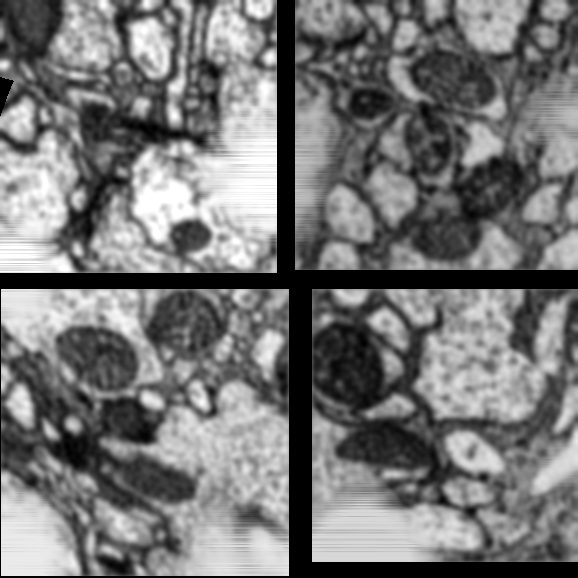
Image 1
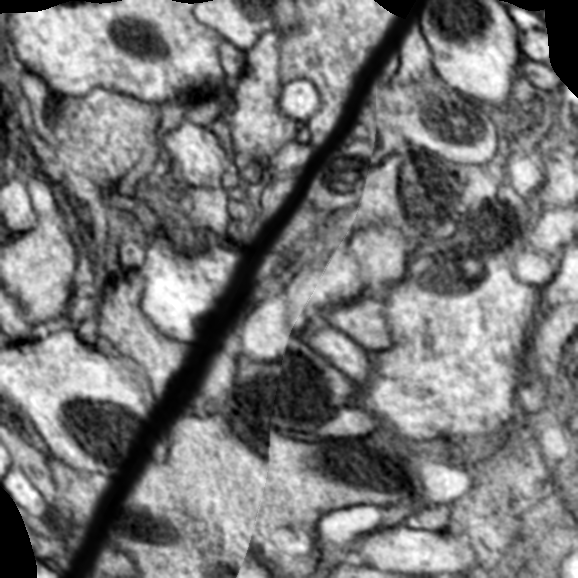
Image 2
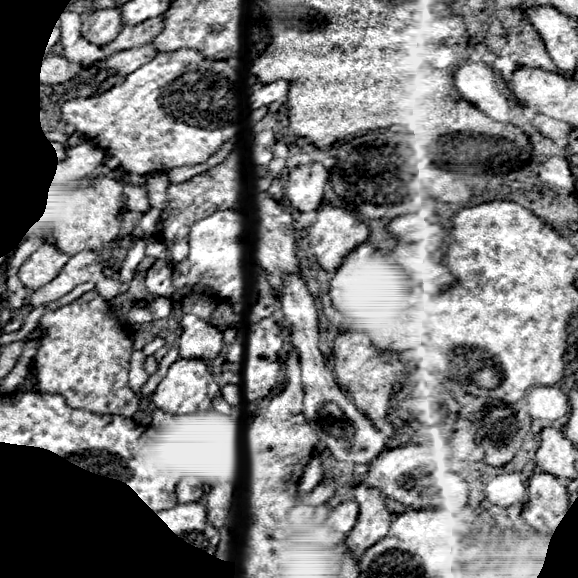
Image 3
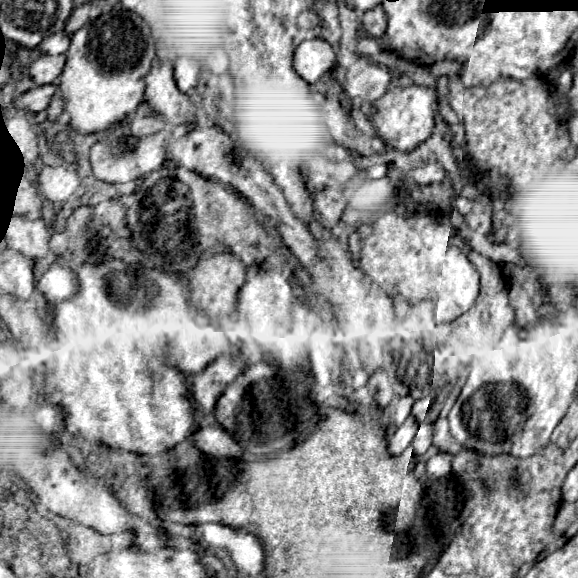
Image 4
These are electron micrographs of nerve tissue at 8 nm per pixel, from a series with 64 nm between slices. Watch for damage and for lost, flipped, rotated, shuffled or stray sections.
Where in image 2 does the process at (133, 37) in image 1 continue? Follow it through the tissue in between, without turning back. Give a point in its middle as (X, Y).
(202, 160)

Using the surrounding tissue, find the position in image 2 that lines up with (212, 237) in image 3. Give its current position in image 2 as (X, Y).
(167, 307)

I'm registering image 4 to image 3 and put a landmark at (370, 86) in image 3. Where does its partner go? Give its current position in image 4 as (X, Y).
(319, 484)

